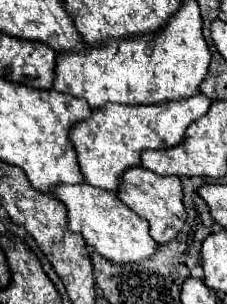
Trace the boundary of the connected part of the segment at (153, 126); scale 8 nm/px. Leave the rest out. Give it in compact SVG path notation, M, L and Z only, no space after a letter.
M204 93L190 97L190 101L176 101L164 105L106 105L100 111L94 111L90 119L80 121L70 131L70 141L76 149L78 163L86 183L106 191L120 191L122 175L126 169L140 165L140 155L148 149L170 149L178 145L184 137L186 127L208 113L210 101Z

